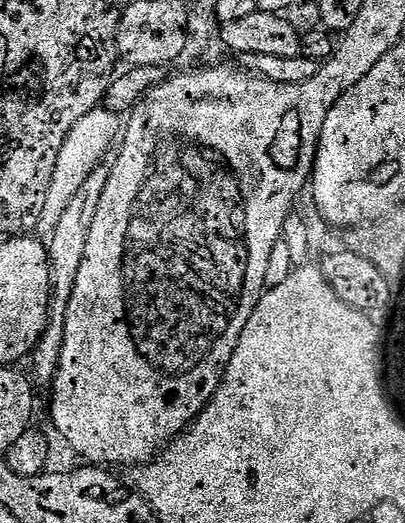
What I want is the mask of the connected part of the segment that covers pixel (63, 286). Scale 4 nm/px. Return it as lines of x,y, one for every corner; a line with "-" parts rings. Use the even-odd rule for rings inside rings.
101,165
94,168
82,188
75,193
74,198
66,207
66,212
55,215
56,227
52,230
52,239
47,239
48,263
52,273
52,305
51,317
48,319
48,327
44,329
44,335
30,355
32,362
31,373
46,380
55,379
56,369
60,367
60,353
64,343
64,317
68,311
68,305
74,292
74,284
78,280
78,268
82,268
82,256
86,256
86,240
90,240
90,228
94,224
94,216
98,212
98,200
102,200
102,192
106,192
106,180
109,167

